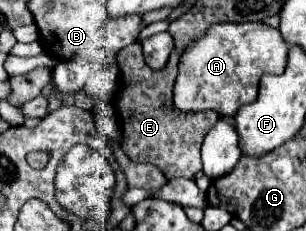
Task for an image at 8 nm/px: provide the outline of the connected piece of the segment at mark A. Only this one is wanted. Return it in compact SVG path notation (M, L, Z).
M216 23L180 55L174 105L180 111L214 109L224 117L234 117L242 105L256 99L260 77L264 73L284 73L286 61L288 45L278 29L266 23Z

